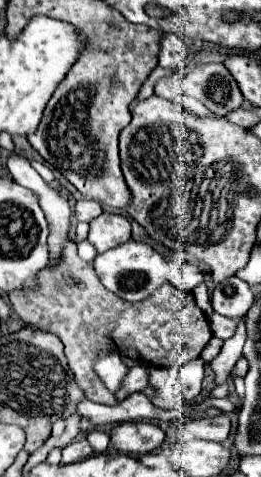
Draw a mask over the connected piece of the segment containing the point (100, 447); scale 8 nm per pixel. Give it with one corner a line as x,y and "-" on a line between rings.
93,429
91,433
87,433
87,441
95,453
105,453
109,447
109,435
99,431
99,429

